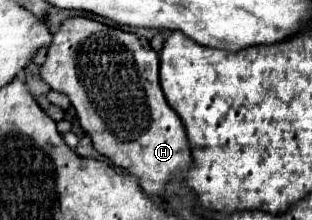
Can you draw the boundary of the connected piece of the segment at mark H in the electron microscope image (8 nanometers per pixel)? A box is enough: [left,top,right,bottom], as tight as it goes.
[40,18,192,200]

